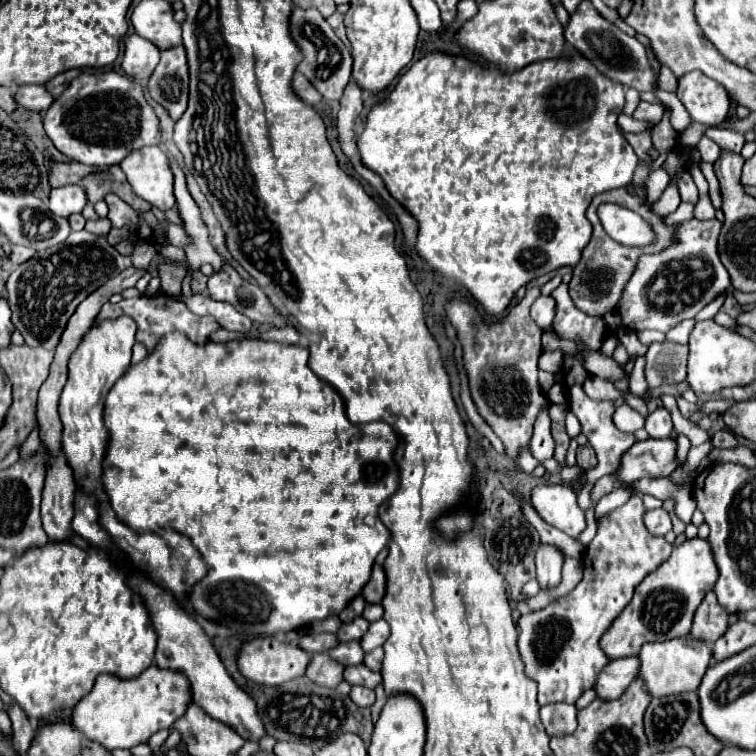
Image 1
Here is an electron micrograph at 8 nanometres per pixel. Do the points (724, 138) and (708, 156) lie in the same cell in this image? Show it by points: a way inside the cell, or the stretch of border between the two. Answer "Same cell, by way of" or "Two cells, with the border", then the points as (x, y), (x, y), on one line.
Two cells, with the border (704, 135), (707, 138), (710, 138), (712, 141), (714, 141), (714, 143), (716, 143), (716, 145), (718, 145), (718, 147), (720, 147), (721, 150)

